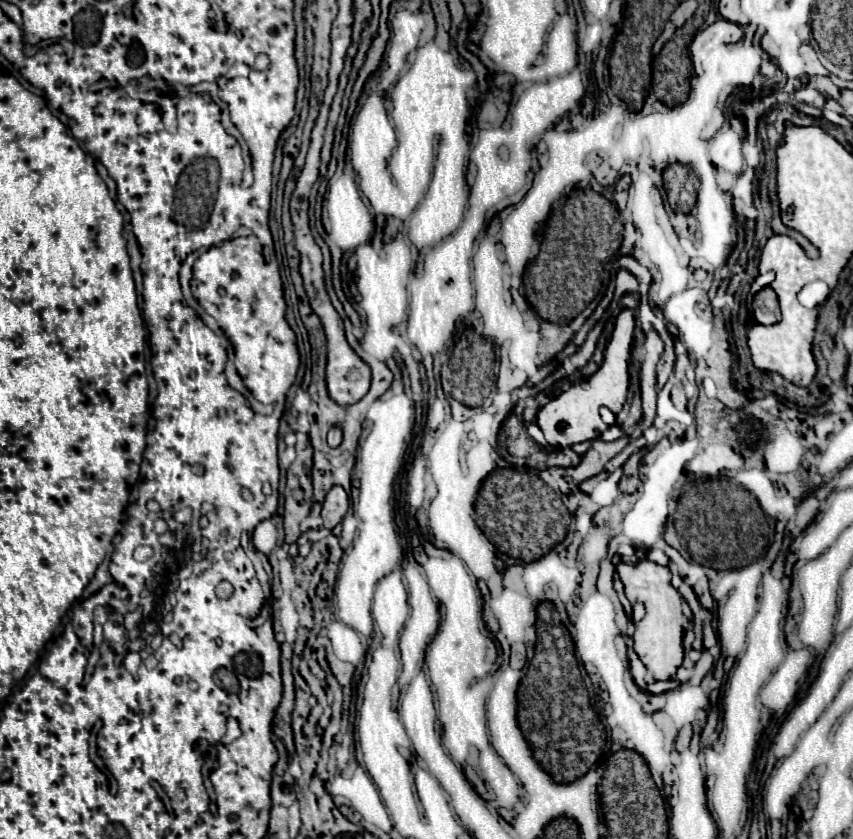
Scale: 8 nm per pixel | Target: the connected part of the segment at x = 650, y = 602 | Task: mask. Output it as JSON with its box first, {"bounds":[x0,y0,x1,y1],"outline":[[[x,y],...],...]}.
{"bounds":[616,556,688,680],"outline":[[[620,556],[622,562],[616,564],[616,572],[624,584],[626,598],[634,605],[637,601],[644,602],[646,606],[646,618],[636,624],[634,630],[634,650],[644,662],[648,676],[652,680],[670,680],[678,666],[682,664],[682,636],[684,628],[688,626],[688,620],[682,614],[682,596],[678,590],[670,586],[670,570],[666,566],[660,566],[648,558],[634,556]]]}

